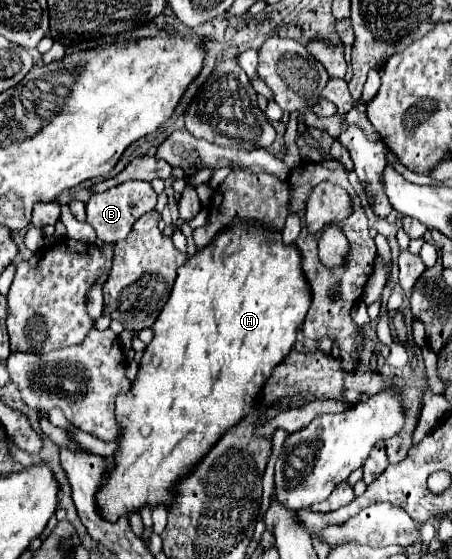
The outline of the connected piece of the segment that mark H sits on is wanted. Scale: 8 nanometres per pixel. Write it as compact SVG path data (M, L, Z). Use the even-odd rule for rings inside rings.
M236 221L236 225L232 229L220 233L212 241L212 245L208 245L208 249L204 249L204 251L200 249L194 257L190 257L188 263L178 269L176 285L174 285L174 289L170 293L170 299L164 305L162 313L158 315L156 323L152 327L154 339L144 349L140 369L138 369L138 375L136 375L130 391L118 393L118 397L116 397L116 421L120 425L120 437L118 437L118 449L114 451L114 463L112 463L114 467L108 471L104 483L96 491L96 507L98 507L100 517L114 523L120 517L128 517L130 513L136 513L146 505L152 507L152 509L158 507L158 505L166 505L170 509L172 503L174 503L174 487L176 487L176 483L182 477L186 477L200 463L200 459L208 453L208 449L212 449L212 445L216 445L216 441L230 427L240 423L250 413L252 405L260 399L262 387L270 379L274 367L280 365L286 359L286 355L290 353L290 349L292 349L292 345L296 341L300 321L304 321L306 311L308 311L308 285L304 285L304 273L300 273L300 255L296 253L296 249L292 249L292 245L286 247L282 243L280 233L274 233L274 231L264 233L264 229L256 229L256 223L246 225L246 223Z

